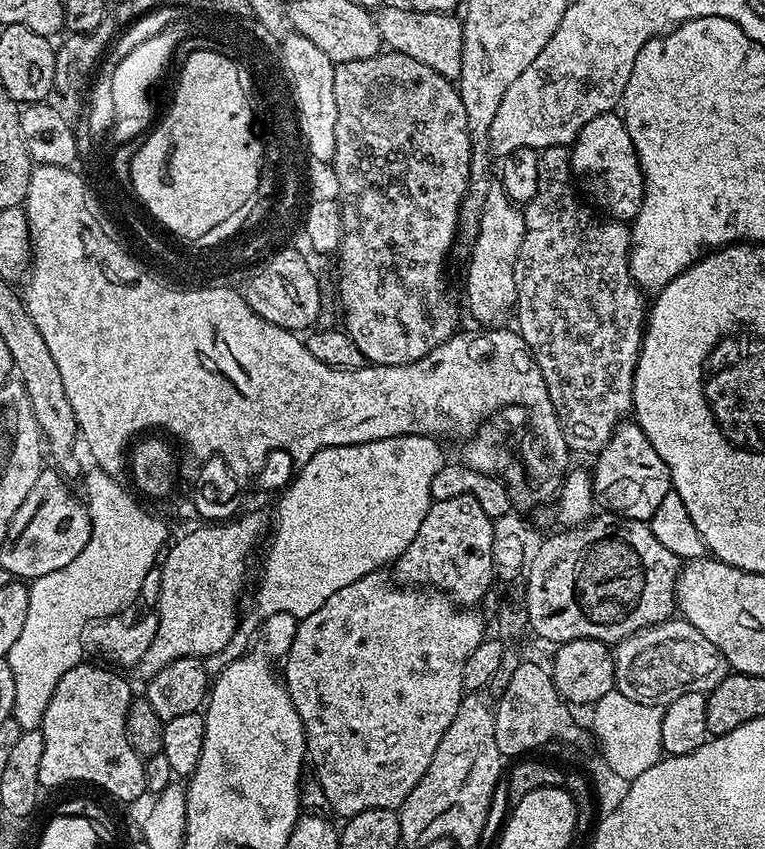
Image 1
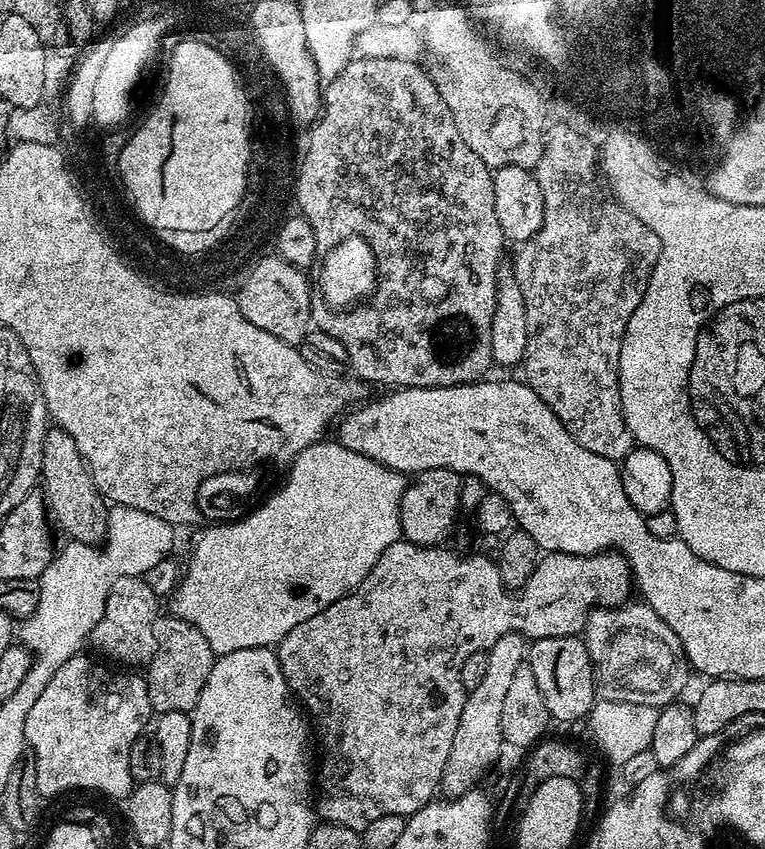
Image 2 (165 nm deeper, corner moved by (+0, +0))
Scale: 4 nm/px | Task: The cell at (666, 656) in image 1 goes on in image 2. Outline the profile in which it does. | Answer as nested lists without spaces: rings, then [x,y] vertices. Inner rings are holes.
[[[629,602],[620,605],[619,608],[593,608],[589,611],[588,620],[584,623],[582,639],[588,647],[590,662],[594,670],[594,682],[596,694],[601,700],[610,702],[642,703],[644,706],[652,706],[661,709],[666,704],[679,701],[688,684],[688,672],[690,665],[682,642],[658,614],[643,602]]]

